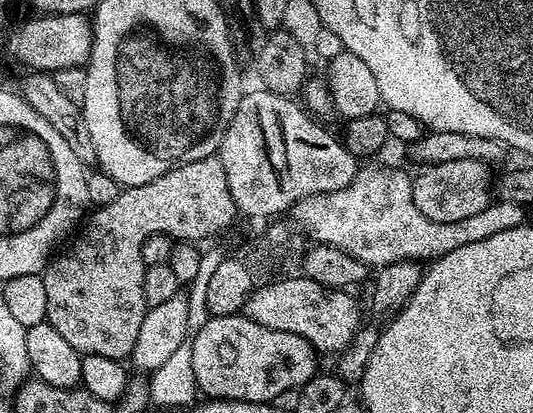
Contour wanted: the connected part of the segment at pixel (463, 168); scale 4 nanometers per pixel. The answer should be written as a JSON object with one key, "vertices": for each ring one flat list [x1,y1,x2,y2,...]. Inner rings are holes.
{"vertices":[[459,158,457,162,428,165,413,180,413,201,415,206,419,206,419,214,427,214,431,222,459,222,462,218,471,218,471,214,479,214,479,210,483,210,491,202,489,172,491,172,490,165,471,158]]}

